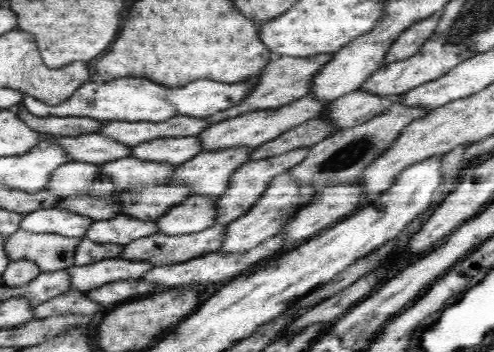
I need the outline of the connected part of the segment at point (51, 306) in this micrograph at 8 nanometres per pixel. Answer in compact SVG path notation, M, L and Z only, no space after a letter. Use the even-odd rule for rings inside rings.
M70 288L65 294L59 294L59 296L55 296L55 298L36 306L32 318L47 318L49 316L57 316L57 314L65 314L65 312L95 315L101 309L101 304L84 297L84 291Z

